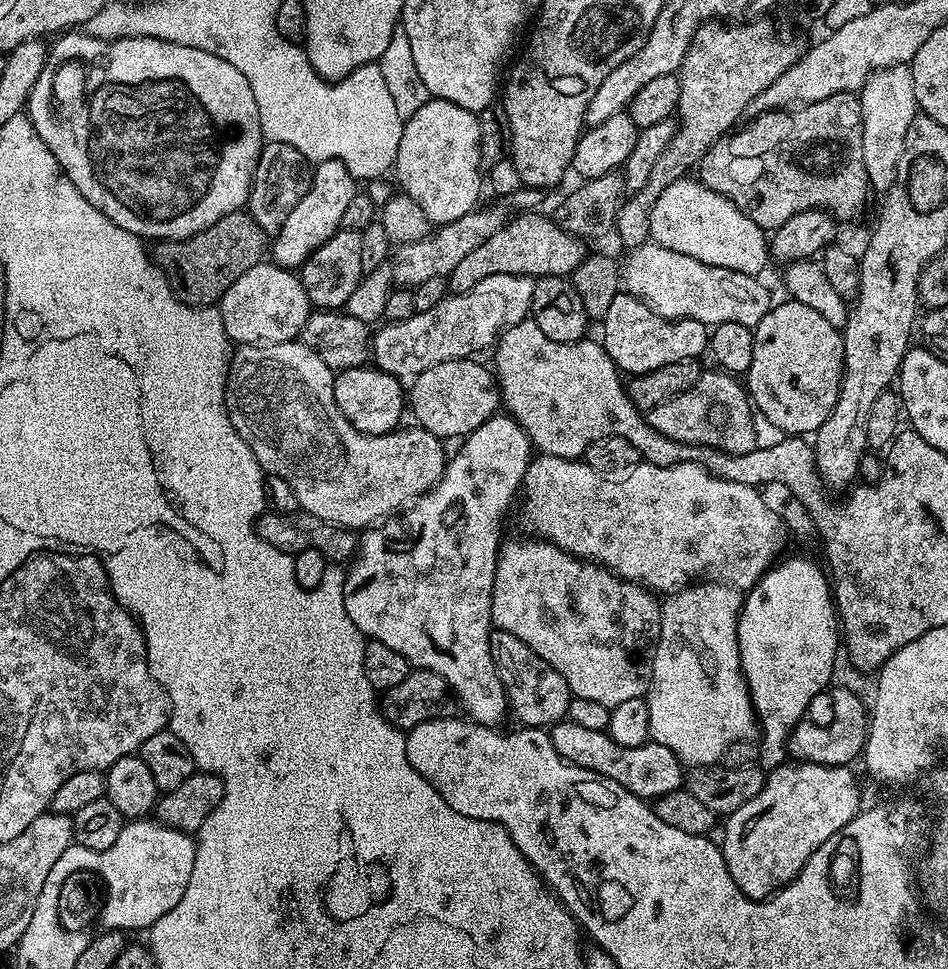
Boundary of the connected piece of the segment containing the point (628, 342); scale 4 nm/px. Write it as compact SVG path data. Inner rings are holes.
M621 294L610 302L602 321L602 343L621 373L641 376L644 372L658 370L658 366L670 366L670 362L695 360L705 355L709 329L697 320L668 320L654 314L638 298Z

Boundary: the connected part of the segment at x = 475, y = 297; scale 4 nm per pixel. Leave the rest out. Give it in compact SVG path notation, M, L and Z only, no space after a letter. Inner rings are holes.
M492 274L482 278L482 281L469 291L445 295L437 306L416 312L404 322L383 323L383 327L377 333L375 331L370 340L373 365L401 380L413 380L422 370L428 370L439 362L473 357L478 354L476 352L486 347L489 349L505 328L517 325L531 315L535 285L536 280L530 276Z

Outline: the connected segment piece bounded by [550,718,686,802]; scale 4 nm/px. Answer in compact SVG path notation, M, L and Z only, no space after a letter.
M567 718L559 724L551 725L550 735L554 750L558 750L558 754L566 762L618 782L618 786L630 790L630 794L640 797L645 802L655 802L661 796L679 792L685 783L685 765L681 764L674 750L666 750L666 746L661 744L649 742L642 746L623 748L618 746L618 742L614 742L614 738L610 738L607 732L578 726L578 722Z

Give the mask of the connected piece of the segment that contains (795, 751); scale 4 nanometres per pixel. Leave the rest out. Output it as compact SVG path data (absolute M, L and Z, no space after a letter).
M840 688L832 696L832 721L829 724L815 724L812 718L805 718L792 729L788 736L788 751L791 759L806 764L822 766L838 766L843 768L851 765L852 759L859 757L864 750L868 737L869 709L860 701L856 692L848 688Z

